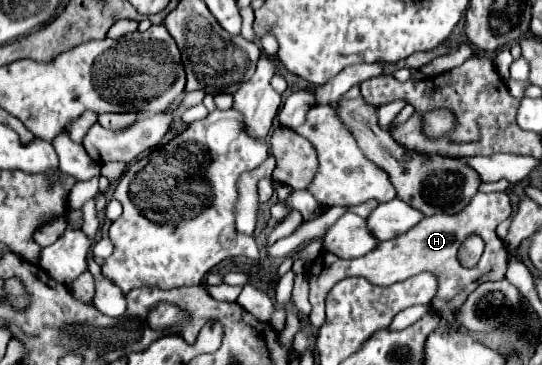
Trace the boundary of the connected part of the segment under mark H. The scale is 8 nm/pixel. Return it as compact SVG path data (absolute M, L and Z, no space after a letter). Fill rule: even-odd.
M494 191L494 193L476 193L472 201L458 213L458 215L434 215L426 217L418 223L418 227L412 227L406 235L400 235L390 241L382 241L374 253L342 261L338 257L324 255L320 259L320 273L314 275L314 265L308 271L308 283L310 283L310 303L312 313L310 321L316 329L324 325L324 307L326 307L326 295L330 293L332 285L346 279L346 275L358 275L366 277L374 285L394 285L398 281L404 281L416 273L422 273L424 269L432 269L440 277L440 291L444 291L444 319L450 319L452 327L462 327L460 323L460 309L466 303L466 297L490 275L494 269L502 269L502 277L508 267L508 251L504 241L496 235L496 227L512 213L510 199L506 193ZM480 235L484 239L484 253L480 263L474 269L464 269L458 263L458 249L464 243L466 237ZM418 257L418 267L416 267Z

